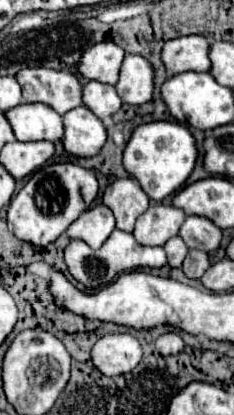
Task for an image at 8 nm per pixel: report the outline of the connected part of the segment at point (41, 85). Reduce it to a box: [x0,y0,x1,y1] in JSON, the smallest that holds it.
[16,67,82,115]

